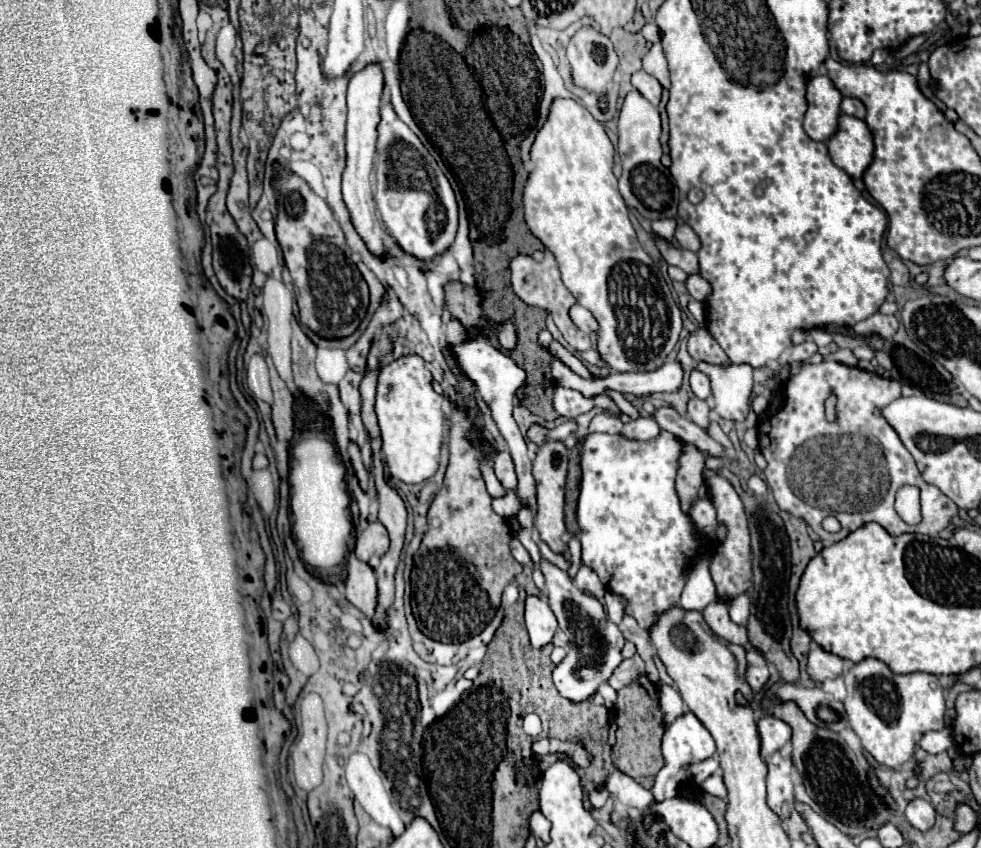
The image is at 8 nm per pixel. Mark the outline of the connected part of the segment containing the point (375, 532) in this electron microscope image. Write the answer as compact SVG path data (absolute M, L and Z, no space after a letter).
M374 522L374 524L368 524L368 528L358 536L354 554L358 560L368 562L372 556L378 556L378 558L384 556L388 552L388 546L390 546L388 532L380 522Z

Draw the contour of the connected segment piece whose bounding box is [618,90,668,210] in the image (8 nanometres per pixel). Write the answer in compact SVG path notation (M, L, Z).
M632 90L624 100L624 106L618 116L618 136L620 136L618 154L620 154L622 166L624 166L624 172L618 178L618 186L620 186L620 194L622 194L624 202L628 204L628 208L636 210L636 196L630 186L630 172L640 164L650 164L668 176L666 168L662 168L662 164L660 164L660 156L662 156L662 148L660 148L660 140L658 140L660 138L660 114L638 90Z

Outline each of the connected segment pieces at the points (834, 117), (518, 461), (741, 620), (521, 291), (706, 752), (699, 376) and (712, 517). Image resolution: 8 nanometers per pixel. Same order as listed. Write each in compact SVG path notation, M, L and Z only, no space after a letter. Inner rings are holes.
M816 76L808 80L808 112L804 118L806 134L816 142L828 142L838 130L838 118L842 114L840 90L828 76Z
M450 318L444 326L446 326L446 342L452 350L452 356L458 364L458 368L462 370L462 374L468 380L472 380L476 392L488 404L492 418L496 420L496 424L498 424L498 428L500 428L500 432L502 432L506 444L508 444L508 452L512 454L512 460L516 464L516 474L518 474L518 496L532 510L536 510L536 484L534 484L534 476L532 476L532 460L528 458L526 440L520 434L520 428L518 428L518 424L512 416L512 410L514 410L514 404L516 404L516 390L524 384L526 372L522 368L518 368L512 358L508 358L500 350L496 350L486 338L476 336L476 332L466 328L460 320Z
M744 592L744 594L736 596L730 604L730 618L736 624L746 624L750 616L751 605L750 592Z
M546 250L544 252L544 260L540 264L530 264L530 260L534 260L532 256L518 256L512 264L510 264L510 280L512 280L512 286L514 286L514 292L516 296L520 296L526 304L530 306L538 306L538 308L546 308L552 316L554 316L554 322L558 326L558 330L562 332L564 340L578 352L584 352L584 350L590 350L590 338L588 334L584 334L582 330L578 330L574 326L574 322L568 318L568 308L576 302L574 296L570 294L570 290L562 284L560 280L560 270L558 270L558 264L556 264L556 258Z
M684 712L680 714L674 724L664 732L662 738L662 754L664 754L664 766L662 770L656 774L654 786L652 786L652 796L654 802L662 802L662 800L670 799L678 795L681 786L688 780L686 772L690 768L690 764L706 760L710 756L714 756L716 752L716 744L714 738L710 736L710 732L704 728L704 724L692 714L692 712Z
M694 368L690 372L690 388L702 400L706 400L712 394L712 390L710 390L710 378L704 372L700 372L698 368Z
M698 500L692 506L690 512L694 524L702 530L702 532L714 532L718 528L718 520L716 520L716 508L712 506L710 500Z

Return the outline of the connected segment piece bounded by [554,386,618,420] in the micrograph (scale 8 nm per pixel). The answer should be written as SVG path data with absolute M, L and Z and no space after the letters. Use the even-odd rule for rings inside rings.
M558 386L554 390L554 410L564 416L574 420L576 416L588 412L594 406L602 406L604 410L612 410L618 412L618 406L608 398L608 396L596 396L596 398L584 398L580 392L570 390L570 388L562 388Z

